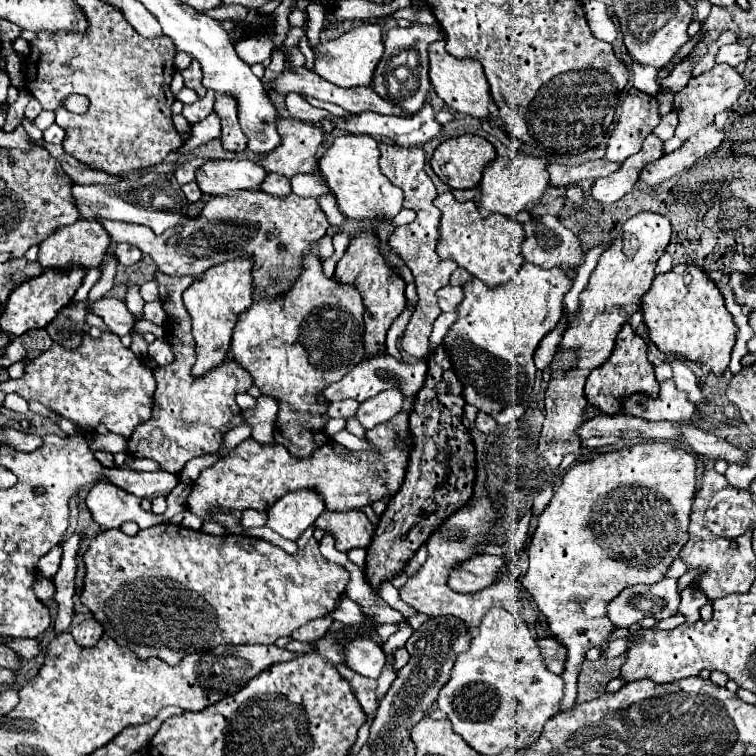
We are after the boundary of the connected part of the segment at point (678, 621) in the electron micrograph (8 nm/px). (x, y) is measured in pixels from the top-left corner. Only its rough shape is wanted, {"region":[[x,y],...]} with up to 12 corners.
{"region":[[680,613],[660,620],[654,630],[671,630],[683,624],[685,618]]}

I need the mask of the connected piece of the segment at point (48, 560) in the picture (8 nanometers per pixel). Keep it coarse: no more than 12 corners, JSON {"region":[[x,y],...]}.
{"region":[[61,544],[51,548],[37,564],[37,574],[53,578],[61,564]]}

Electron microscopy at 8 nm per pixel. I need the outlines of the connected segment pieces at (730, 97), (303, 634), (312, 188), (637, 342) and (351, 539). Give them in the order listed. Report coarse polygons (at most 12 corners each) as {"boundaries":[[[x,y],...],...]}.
{"boundaries":[[[729,64],[689,80],[675,94],[679,126],[689,138],[729,110],[745,80]],[[331,616],[311,620],[289,638],[313,642],[333,624]],[[315,174],[293,176],[293,194],[313,198],[331,192]],[[629,324],[611,358],[589,374],[585,396],[607,416],[635,392],[653,398],[659,382],[645,340]],[[325,510],[315,526],[335,548],[367,548],[375,532],[361,510]]]}

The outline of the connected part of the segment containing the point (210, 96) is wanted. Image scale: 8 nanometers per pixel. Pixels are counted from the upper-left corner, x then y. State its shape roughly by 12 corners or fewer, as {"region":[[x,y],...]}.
{"region":[[215,92],[185,104],[183,116],[193,126],[213,112]]}

